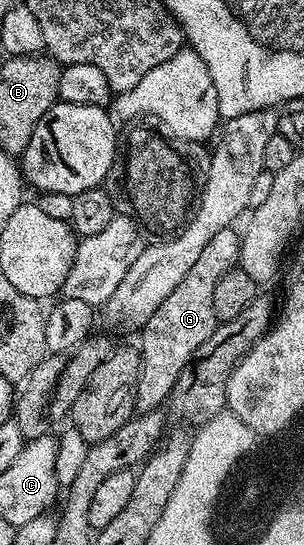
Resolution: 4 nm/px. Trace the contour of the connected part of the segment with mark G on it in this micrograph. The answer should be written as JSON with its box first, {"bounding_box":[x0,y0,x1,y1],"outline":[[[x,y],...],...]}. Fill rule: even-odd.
{"bounding_box":[136,226,241,411],"outline":[[[235,226],[214,233],[213,239],[202,249],[198,261],[190,268],[190,273],[182,277],[182,282],[154,309],[154,317],[146,321],[139,332],[140,376],[136,390],[136,411],[159,411],[172,398],[172,390],[186,365],[194,357],[199,347],[211,337],[218,322],[214,315],[213,294],[218,281],[227,271],[240,262],[241,232]],[[164,403],[164,404],[163,404]]]}

